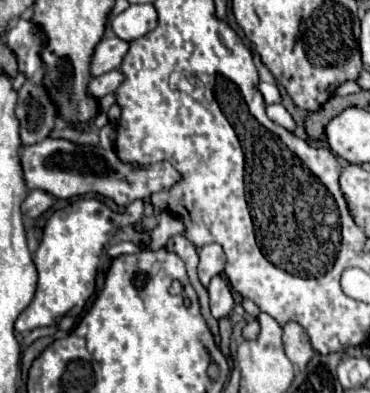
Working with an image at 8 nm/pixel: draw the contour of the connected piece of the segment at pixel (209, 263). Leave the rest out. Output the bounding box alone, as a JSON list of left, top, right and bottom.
[198,243,226,285]

